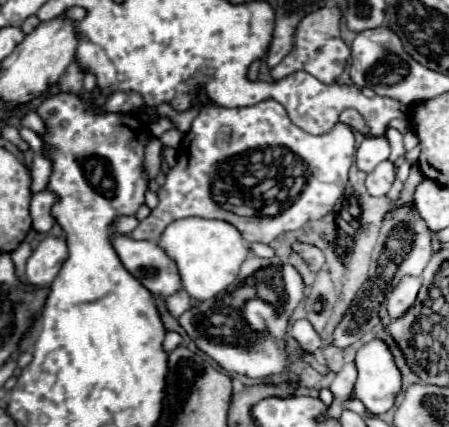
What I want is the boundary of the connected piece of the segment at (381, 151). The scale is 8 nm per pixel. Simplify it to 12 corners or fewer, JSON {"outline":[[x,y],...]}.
{"outline":[[384,136],[364,138],[356,150],[356,166],[372,172],[388,160]]}

